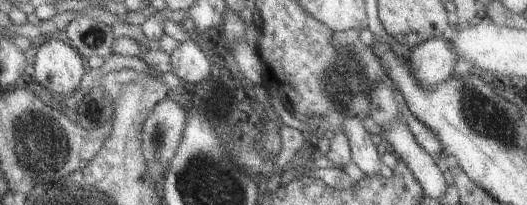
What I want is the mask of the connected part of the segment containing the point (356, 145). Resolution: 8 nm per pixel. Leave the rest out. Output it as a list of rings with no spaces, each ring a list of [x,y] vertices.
[[[363,116],[343,117],[343,132],[347,135],[351,145],[351,162],[356,164],[365,177],[367,175],[380,176],[381,158],[376,146],[371,141],[371,134],[367,133],[362,123]]]

